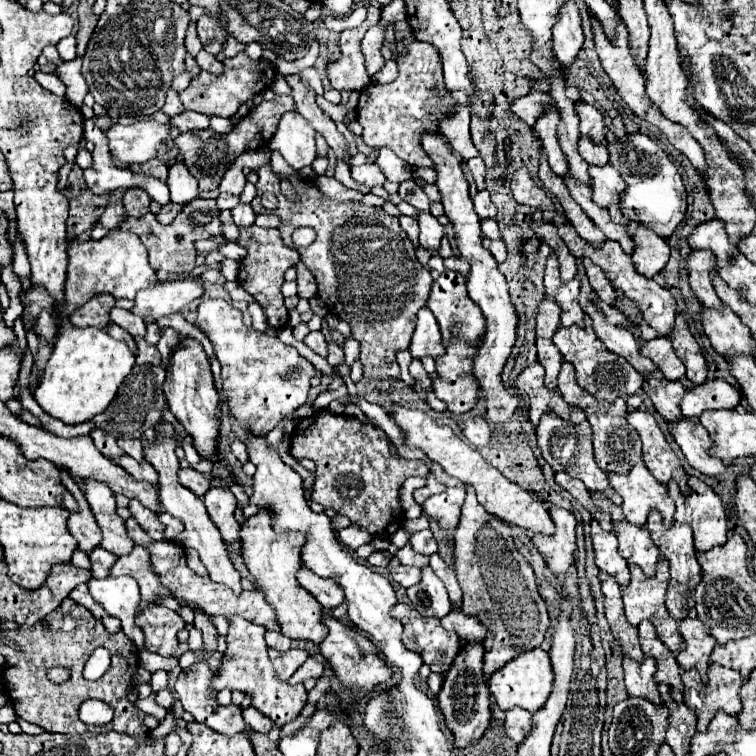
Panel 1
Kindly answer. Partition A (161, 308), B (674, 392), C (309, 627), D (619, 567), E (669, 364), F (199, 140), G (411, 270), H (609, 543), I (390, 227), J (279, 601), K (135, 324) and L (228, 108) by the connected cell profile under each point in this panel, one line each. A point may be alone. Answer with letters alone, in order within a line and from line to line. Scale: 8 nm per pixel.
A
B
C J
D H
E
F
G I
K
L

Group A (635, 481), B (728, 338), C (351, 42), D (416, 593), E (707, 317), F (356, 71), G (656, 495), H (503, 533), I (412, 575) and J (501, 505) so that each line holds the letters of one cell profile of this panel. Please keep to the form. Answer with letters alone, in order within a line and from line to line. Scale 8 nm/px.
A G
B E
C F
D
H
I
J

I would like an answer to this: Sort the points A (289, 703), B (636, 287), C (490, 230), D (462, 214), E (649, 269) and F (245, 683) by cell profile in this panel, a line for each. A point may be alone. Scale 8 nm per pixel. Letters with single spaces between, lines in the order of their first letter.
A F
B
C
D
E

